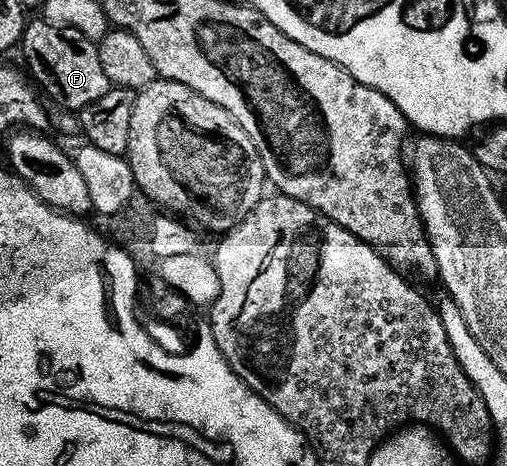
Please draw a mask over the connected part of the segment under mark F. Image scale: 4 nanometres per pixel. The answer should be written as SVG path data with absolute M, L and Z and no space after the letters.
M41 18L31 19L22 31L21 48L22 56L26 59L25 71L32 77L33 83L43 93L46 91L62 110L77 110L88 106L96 102L96 98L108 94L112 86L108 74L104 74L100 66L97 43L84 38L80 30L56 26Z

